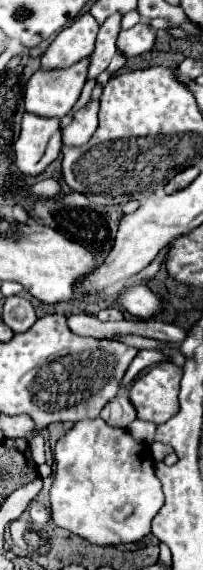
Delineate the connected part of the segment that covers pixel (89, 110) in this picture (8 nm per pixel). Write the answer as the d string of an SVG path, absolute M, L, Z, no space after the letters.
M90 100L84 108L74 112L72 122L62 130L62 140L66 146L80 146L90 140L98 128L98 102Z

